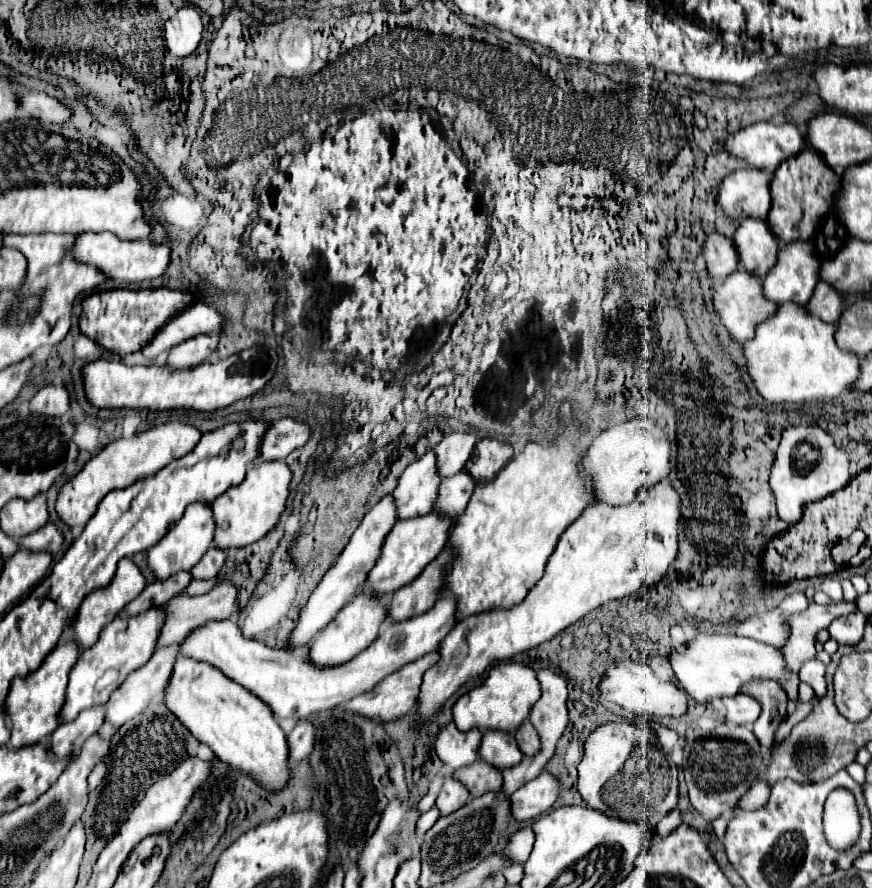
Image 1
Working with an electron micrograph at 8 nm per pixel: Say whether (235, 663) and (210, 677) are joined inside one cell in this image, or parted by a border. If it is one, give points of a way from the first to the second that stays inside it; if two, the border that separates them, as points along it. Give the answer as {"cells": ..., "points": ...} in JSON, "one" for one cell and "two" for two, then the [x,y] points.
{"cells":"two","points":[[181,655],[208,663],[210,666],[215,666],[222,674],[227,675],[228,678],[231,678],[257,697]]}

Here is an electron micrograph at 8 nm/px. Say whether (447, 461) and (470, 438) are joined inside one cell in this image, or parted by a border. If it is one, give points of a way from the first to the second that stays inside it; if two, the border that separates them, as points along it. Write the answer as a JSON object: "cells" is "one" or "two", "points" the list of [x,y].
{"cells":"one","points":[[461,453]]}

